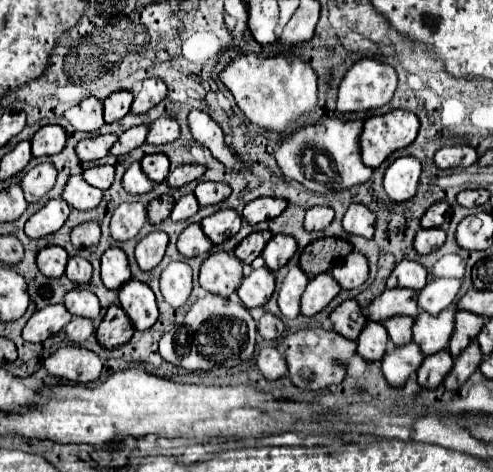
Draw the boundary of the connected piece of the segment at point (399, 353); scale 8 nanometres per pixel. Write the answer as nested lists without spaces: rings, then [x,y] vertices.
[[[409,342],[405,346],[395,346],[391,352],[383,356],[383,374],[391,386],[403,386],[409,374],[417,370],[423,362],[423,352],[415,342]]]

